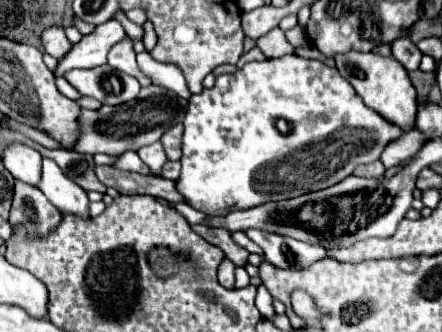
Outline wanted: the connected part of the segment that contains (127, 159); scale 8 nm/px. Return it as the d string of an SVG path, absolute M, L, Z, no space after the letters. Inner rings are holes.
M128 151L128 153L124 153L122 157L118 157L116 159L116 167L118 169L128 169L128 171L134 171L134 173L150 173L150 169L140 161L140 157L138 157L138 153L132 153L132 151Z

